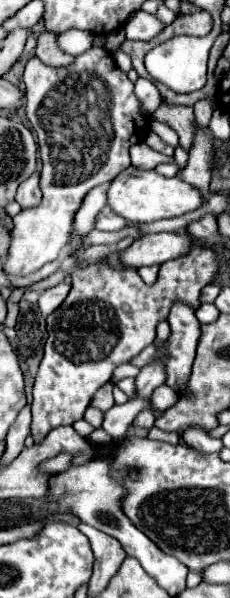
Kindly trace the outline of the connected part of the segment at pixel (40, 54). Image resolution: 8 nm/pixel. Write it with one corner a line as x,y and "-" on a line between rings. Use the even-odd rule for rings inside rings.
44,31
42,35
38,35
38,45
36,45
36,57
50,65
50,67
66,67
74,61
72,55
64,53
58,49
56,45
56,35
50,31

